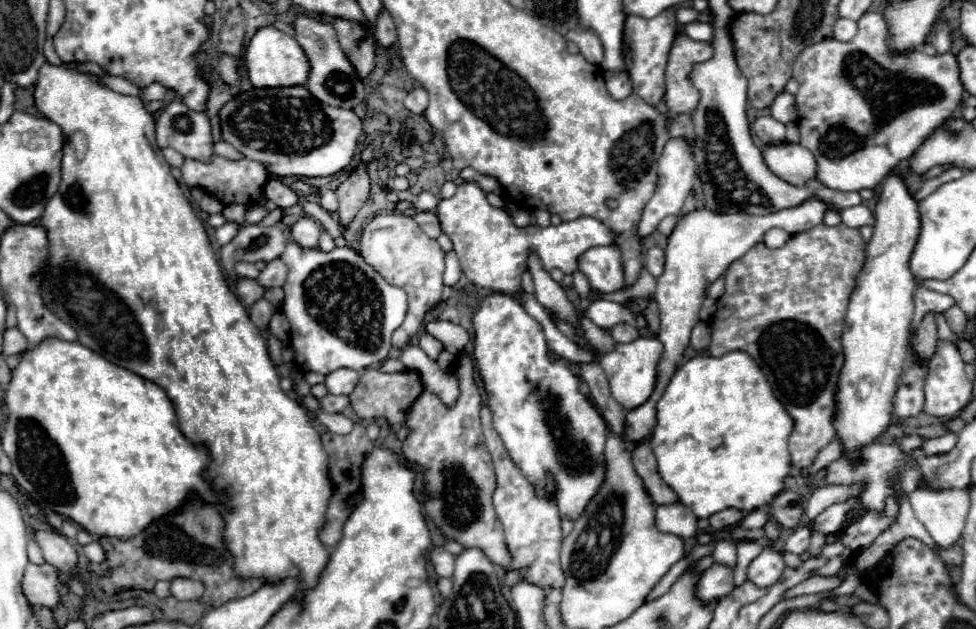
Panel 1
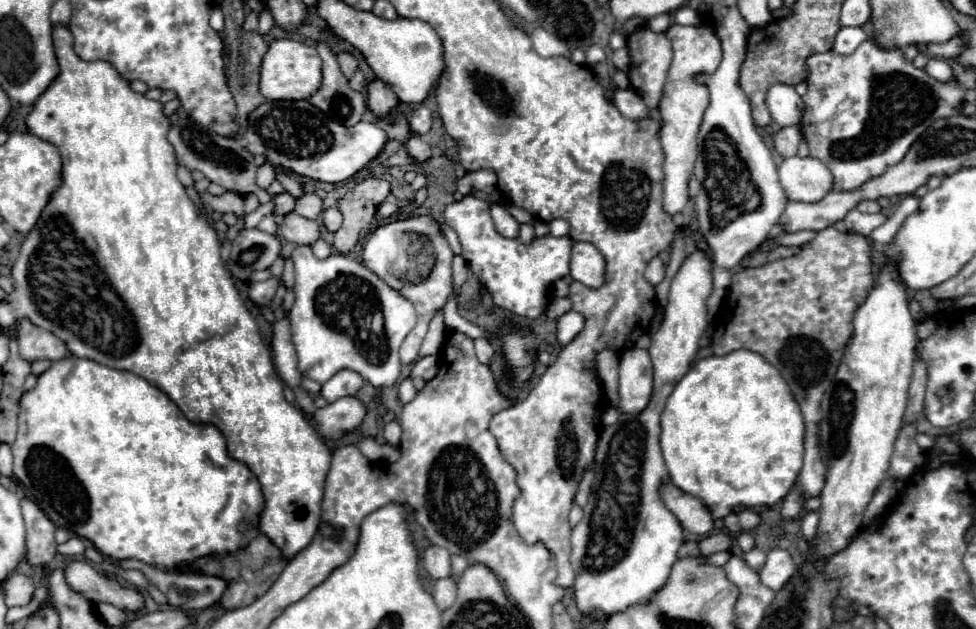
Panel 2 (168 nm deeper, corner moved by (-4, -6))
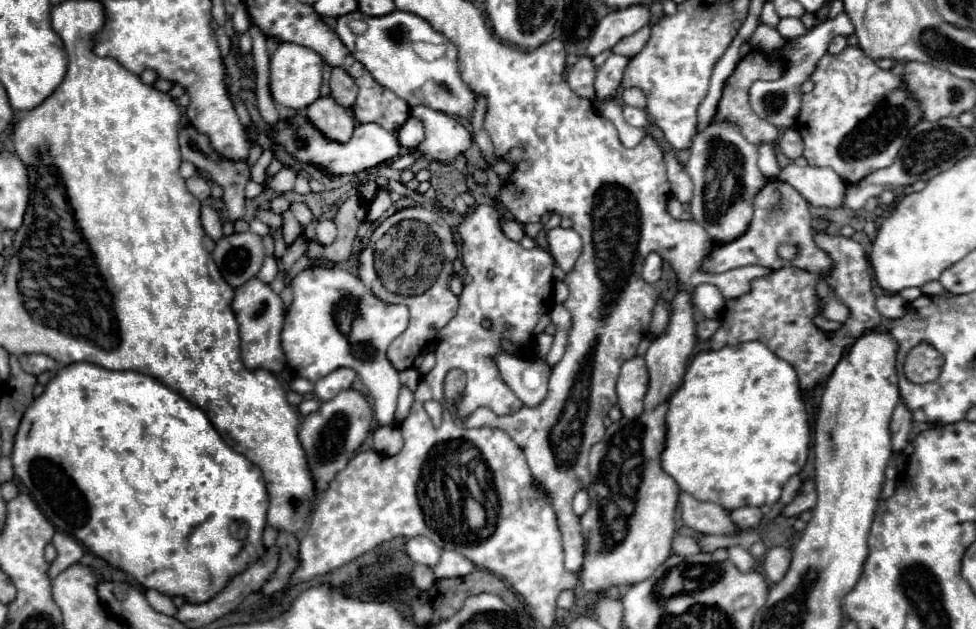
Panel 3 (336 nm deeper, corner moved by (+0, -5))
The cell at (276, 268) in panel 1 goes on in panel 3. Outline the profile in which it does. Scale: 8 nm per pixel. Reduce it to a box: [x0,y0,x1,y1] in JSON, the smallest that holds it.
[232,277,286,373]

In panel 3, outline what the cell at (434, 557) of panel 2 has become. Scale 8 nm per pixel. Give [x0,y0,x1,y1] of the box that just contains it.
[406,537,442,569]

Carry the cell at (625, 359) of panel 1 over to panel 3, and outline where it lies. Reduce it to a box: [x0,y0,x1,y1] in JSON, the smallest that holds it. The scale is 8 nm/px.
[616,355,648,419]

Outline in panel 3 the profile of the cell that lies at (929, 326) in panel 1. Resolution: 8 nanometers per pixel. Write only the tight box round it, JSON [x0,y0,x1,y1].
[890,401,912,451]

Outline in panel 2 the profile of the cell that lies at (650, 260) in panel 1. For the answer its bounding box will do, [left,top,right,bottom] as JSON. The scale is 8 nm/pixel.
[644,258,664,284]

